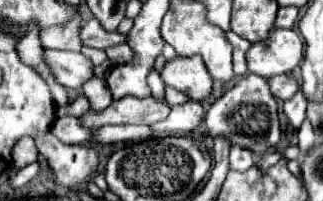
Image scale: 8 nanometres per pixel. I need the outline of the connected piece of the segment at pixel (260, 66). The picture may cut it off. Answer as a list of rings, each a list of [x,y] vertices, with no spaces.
[[[274,28],[266,42],[256,42],[246,54],[248,70],[260,76],[288,74],[302,60],[304,42],[296,30]]]

